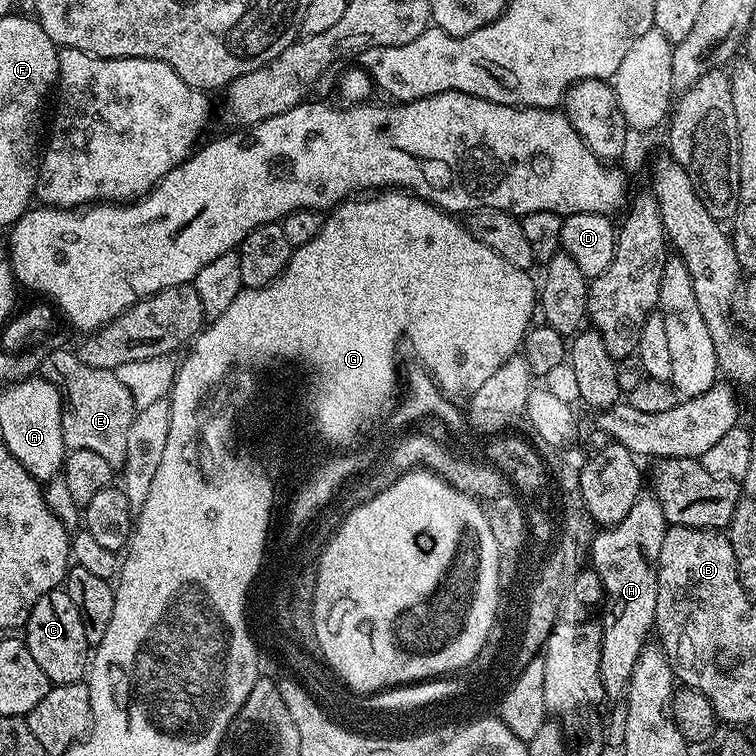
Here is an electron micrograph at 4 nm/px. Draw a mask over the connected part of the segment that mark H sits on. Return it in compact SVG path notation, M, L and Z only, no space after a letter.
M644 494L634 502L630 514L626 514L622 522L601 527L592 537L590 568L596 572L603 588L600 677L604 683L604 695L609 701L619 701L623 697L640 652L649 643L648 635L651 637L656 627L656 559L662 550L662 538L666 538L669 527L656 497Z

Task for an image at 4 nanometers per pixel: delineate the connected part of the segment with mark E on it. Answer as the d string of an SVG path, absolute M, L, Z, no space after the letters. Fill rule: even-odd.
M111 368L91 369L88 384L73 396L65 395L62 400L62 438L68 450L94 450L106 458L114 470L123 469L126 462L126 433L130 422L134 422L137 407L130 390L115 376Z

